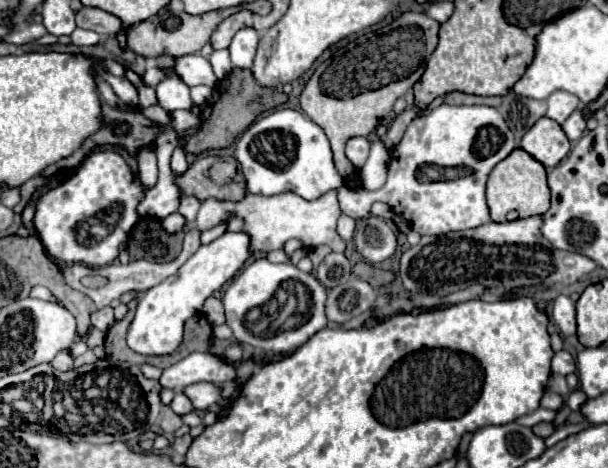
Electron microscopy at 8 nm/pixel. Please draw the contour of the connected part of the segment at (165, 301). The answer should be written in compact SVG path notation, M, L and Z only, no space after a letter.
M224 232L214 242L200 246L198 252L174 276L150 288L140 298L136 316L128 330L128 346L138 354L172 354L182 342L184 322L202 308L206 298L210 298L230 278L234 278L234 274L250 258L248 246L248 234L244 232Z

